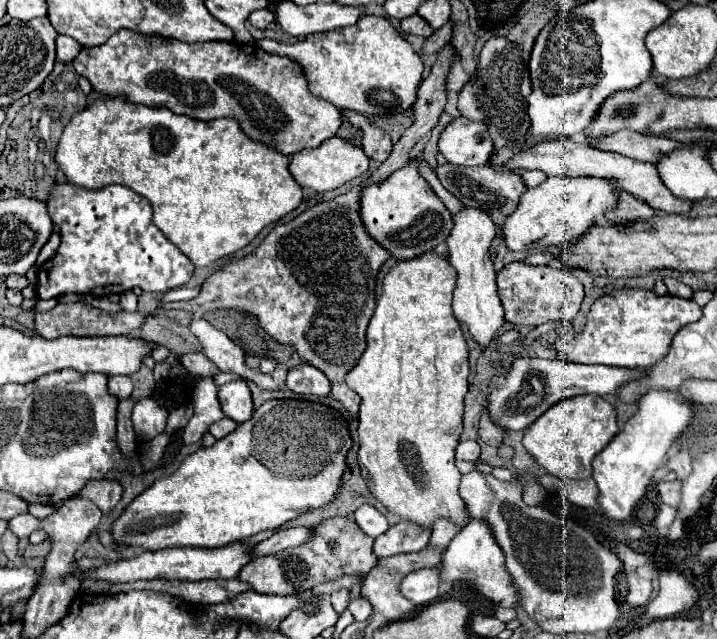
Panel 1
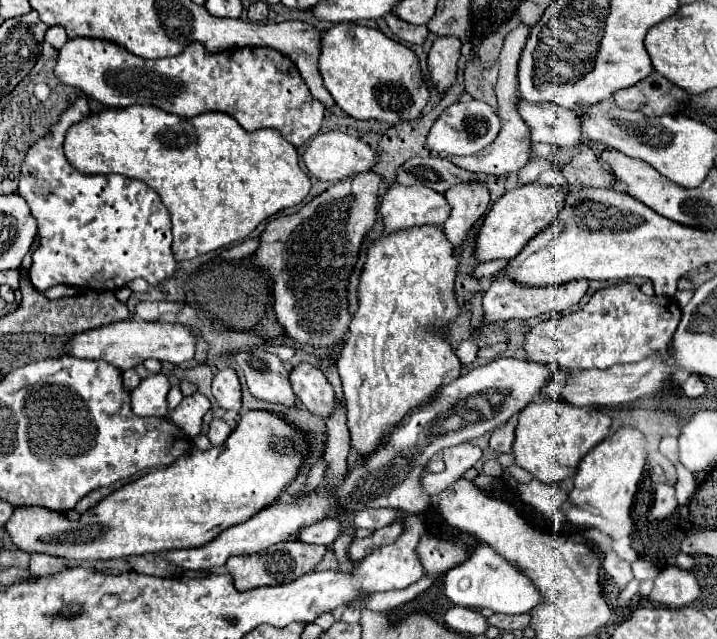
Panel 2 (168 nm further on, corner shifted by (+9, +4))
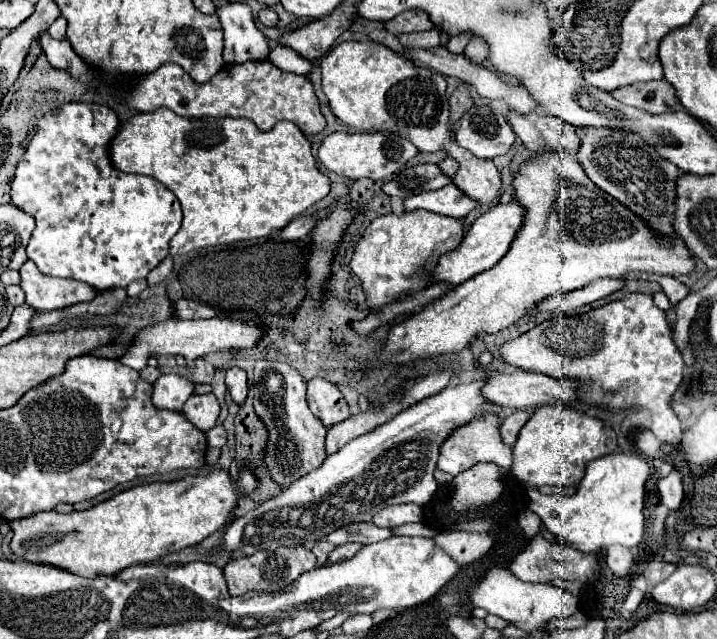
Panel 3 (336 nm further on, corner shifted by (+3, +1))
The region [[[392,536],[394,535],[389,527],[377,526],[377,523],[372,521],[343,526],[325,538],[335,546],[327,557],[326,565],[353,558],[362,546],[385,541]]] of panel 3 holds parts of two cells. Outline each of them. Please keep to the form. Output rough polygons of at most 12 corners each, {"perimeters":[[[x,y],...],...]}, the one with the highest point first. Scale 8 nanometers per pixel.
{"perimeters":[[[368,521],[343,526],[325,539],[335,547],[388,540],[389,527]],[[347,543],[336,546],[326,565],[353,558],[362,545]]]}

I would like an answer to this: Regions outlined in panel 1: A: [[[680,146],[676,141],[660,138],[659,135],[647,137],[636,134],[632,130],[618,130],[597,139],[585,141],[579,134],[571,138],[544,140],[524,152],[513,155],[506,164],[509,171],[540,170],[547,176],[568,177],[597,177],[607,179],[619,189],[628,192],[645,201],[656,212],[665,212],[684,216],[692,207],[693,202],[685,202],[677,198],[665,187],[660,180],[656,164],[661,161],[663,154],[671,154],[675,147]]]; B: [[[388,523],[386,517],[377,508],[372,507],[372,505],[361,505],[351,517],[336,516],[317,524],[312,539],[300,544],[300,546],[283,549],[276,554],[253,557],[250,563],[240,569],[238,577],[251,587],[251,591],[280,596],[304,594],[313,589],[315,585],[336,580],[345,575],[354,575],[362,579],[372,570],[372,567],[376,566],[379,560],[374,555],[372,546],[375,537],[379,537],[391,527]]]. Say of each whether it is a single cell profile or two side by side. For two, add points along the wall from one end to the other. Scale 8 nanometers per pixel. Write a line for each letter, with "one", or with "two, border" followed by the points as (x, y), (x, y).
A: two, border (586, 141), (589, 146), (601, 150), (619, 152), (626, 156), (655, 164)
B: two, border (351, 516), (366, 534), (374, 538)

